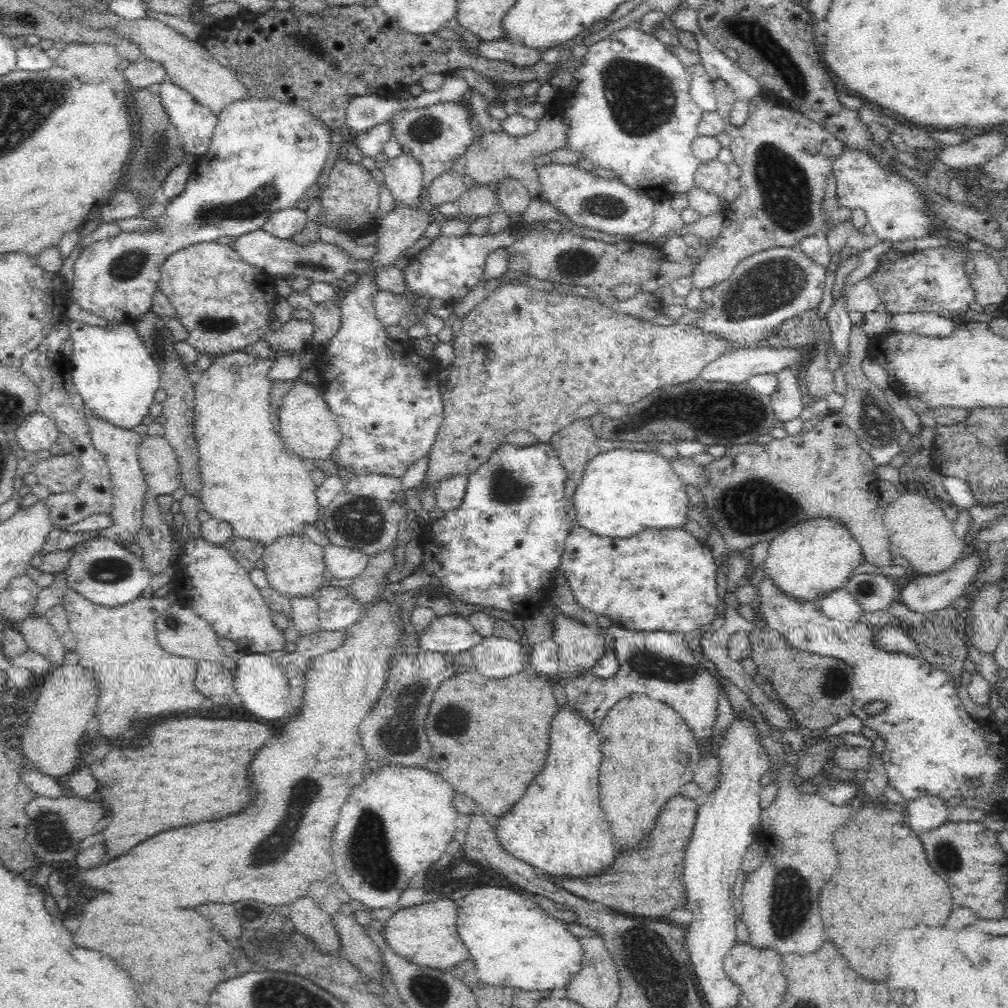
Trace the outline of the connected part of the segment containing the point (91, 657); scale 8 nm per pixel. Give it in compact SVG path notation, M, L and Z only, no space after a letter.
M173 589L162 597L140 596L132 602L114 606L114 608L94 604L73 590L66 590L62 596L60 606L66 612L69 627L75 634L75 652L79 656L79 663L84 668L96 673L96 678L100 683L100 698L96 718L99 719L101 727L97 734L106 736L106 738L120 738L132 730L130 726L138 726L144 720L150 722L162 714L196 710L196 708L206 708L206 706L211 708L211 701L198 692L194 685L198 661L190 657L176 656L166 652L158 642L155 620L168 607L176 603L177 596Z

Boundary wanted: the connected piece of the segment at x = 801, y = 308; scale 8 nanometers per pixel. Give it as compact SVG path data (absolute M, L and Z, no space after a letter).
M776 247L757 252L752 258L740 262L740 266L736 266L736 270L728 280L708 290L705 299L707 302L711 302L711 307L693 325L706 331L706 333L712 333L716 337L730 341L736 349L761 347L761 343L765 339L775 334L778 324L782 324L784 320L802 314L806 310L812 310L820 304L826 274L825 268L817 266L804 252L797 248Z

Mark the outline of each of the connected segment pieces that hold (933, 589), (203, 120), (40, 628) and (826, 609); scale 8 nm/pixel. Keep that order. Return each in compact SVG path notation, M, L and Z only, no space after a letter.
M971 549L958 559L950 568L944 572L935 573L934 575L917 576L904 587L899 588L897 600L904 603L908 609L914 612L934 613L934 610L946 608L953 600L965 594L965 588L972 582L974 574L978 568L982 567L982 558L974 554Z
M171 80L159 83L160 102L190 155L203 155L212 142L217 116Z
M32 612L28 618L20 621L20 625L20 633L23 634L29 648L50 662L61 664L66 650L45 616L35 616Z
M845 587L816 600L816 606L832 620L856 621L867 618L860 603Z

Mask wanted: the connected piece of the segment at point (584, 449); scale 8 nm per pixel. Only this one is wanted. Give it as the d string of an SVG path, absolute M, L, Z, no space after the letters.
M580 419L574 422L573 425L562 429L557 432L548 442L548 444L555 449L555 453L559 456L560 462L566 469L569 478L580 486L579 480L582 478L586 465L595 456L601 455L602 453L616 450L617 448L634 450L635 448L640 449L642 446L634 446L634 442L612 442L612 440L600 440L600 438L594 435L592 431L591 423L589 419Z

